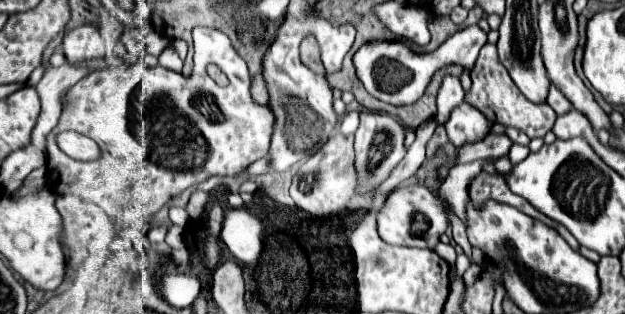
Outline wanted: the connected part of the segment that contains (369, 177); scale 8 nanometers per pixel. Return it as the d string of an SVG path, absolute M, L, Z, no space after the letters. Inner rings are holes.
M362 112L360 114L360 126L356 130L356 140L354 140L354 168L356 168L356 194L364 196L374 192L396 168L396 164L404 158L406 148L404 148L404 126L400 120L388 116L388 114L376 114L376 112Z

